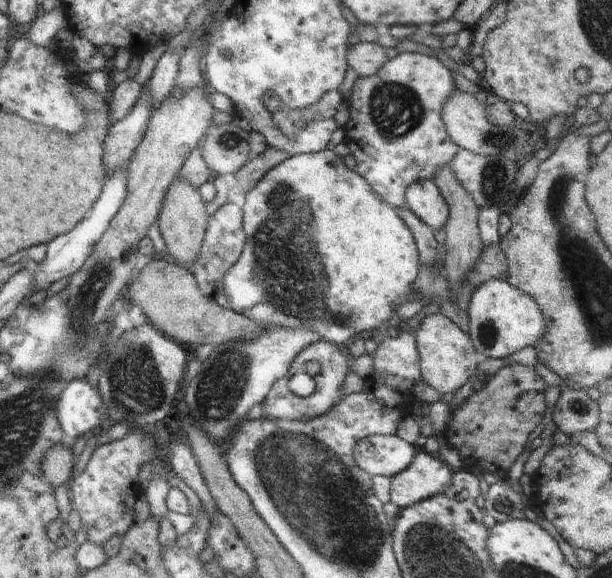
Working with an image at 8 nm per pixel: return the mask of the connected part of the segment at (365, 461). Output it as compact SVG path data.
M383 433L361 438L352 454L361 469L371 477L390 478L409 467L417 450L417 446L407 443L395 433Z

